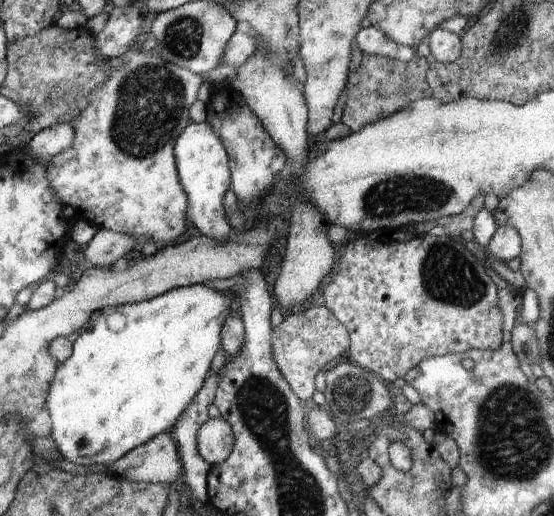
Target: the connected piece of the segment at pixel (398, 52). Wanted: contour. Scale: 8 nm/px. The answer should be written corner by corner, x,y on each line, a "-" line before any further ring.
377,27
362,28
356,36
357,46
362,53
374,57
389,57
409,63
417,60
415,56
417,48
400,45
387,38

